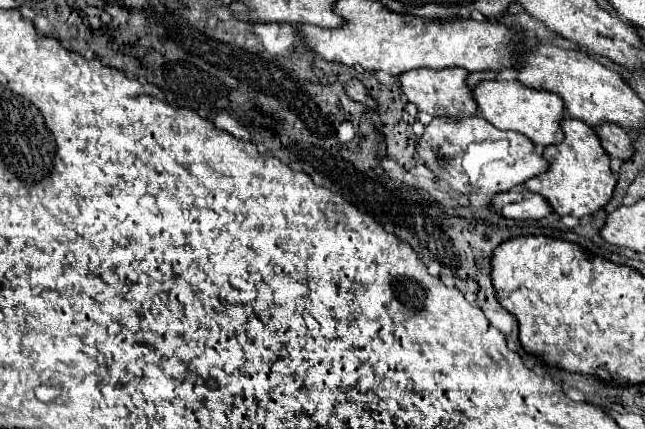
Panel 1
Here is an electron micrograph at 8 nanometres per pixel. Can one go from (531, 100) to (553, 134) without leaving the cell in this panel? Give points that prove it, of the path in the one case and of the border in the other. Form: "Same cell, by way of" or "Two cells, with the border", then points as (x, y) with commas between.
Same cell, by way of (547, 120)

